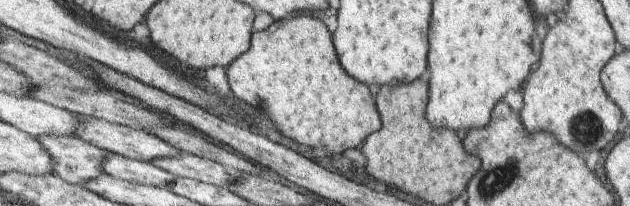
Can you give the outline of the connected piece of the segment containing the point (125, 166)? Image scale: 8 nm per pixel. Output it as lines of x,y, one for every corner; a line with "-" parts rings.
108,152
101,163
108,175
145,186
167,187
176,177
170,172
144,160
135,160
123,155

